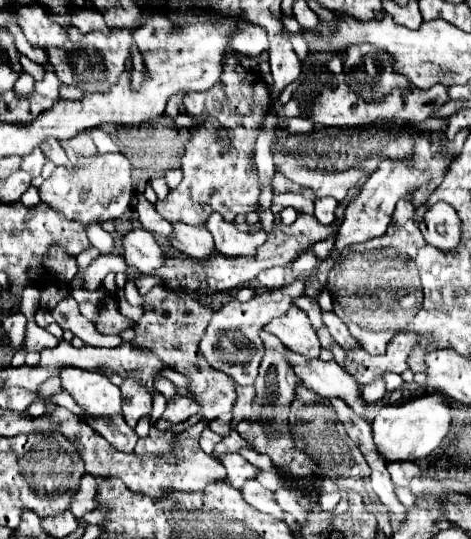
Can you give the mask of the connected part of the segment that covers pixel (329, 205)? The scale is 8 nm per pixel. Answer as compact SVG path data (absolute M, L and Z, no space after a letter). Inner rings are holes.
M326 197L315 201L314 215L322 225L328 225L335 219L335 211L339 202L332 198Z

